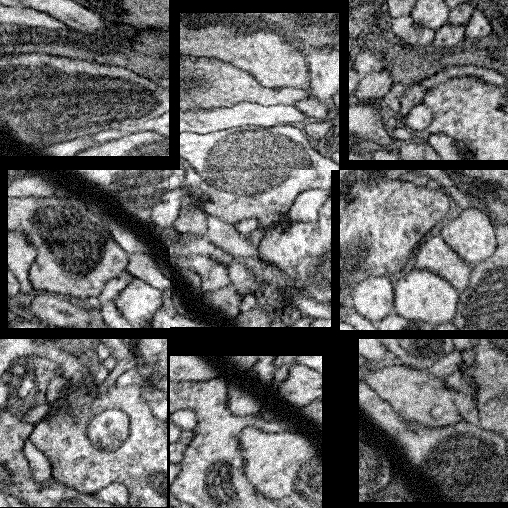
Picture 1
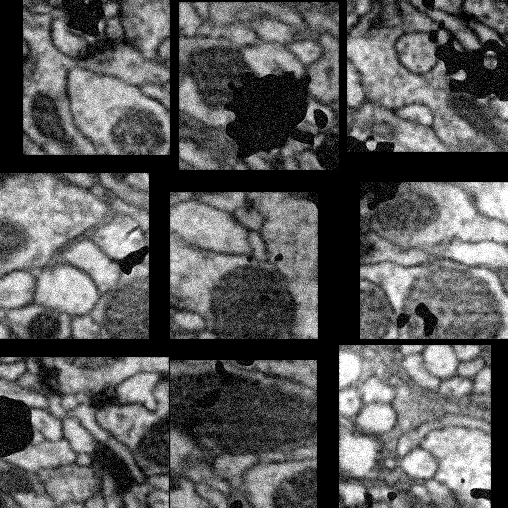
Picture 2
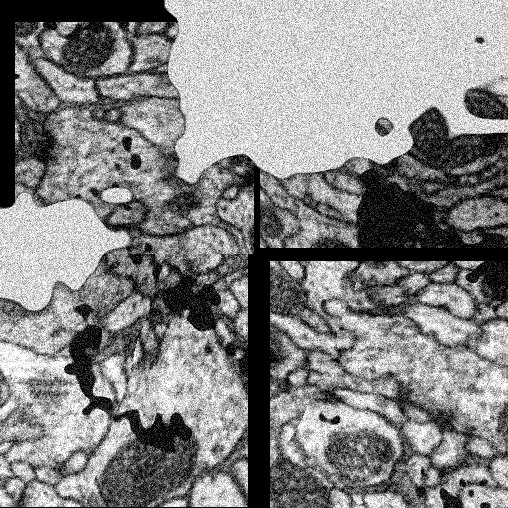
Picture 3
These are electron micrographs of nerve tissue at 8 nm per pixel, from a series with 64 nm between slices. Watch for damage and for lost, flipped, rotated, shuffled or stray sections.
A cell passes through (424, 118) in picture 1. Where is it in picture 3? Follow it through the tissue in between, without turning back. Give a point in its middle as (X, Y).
(227, 303)

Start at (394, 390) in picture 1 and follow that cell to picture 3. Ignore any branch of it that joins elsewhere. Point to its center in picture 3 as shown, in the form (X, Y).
(504, 341)

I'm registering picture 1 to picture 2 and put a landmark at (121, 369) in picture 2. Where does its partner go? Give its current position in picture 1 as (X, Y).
(280, 189)

